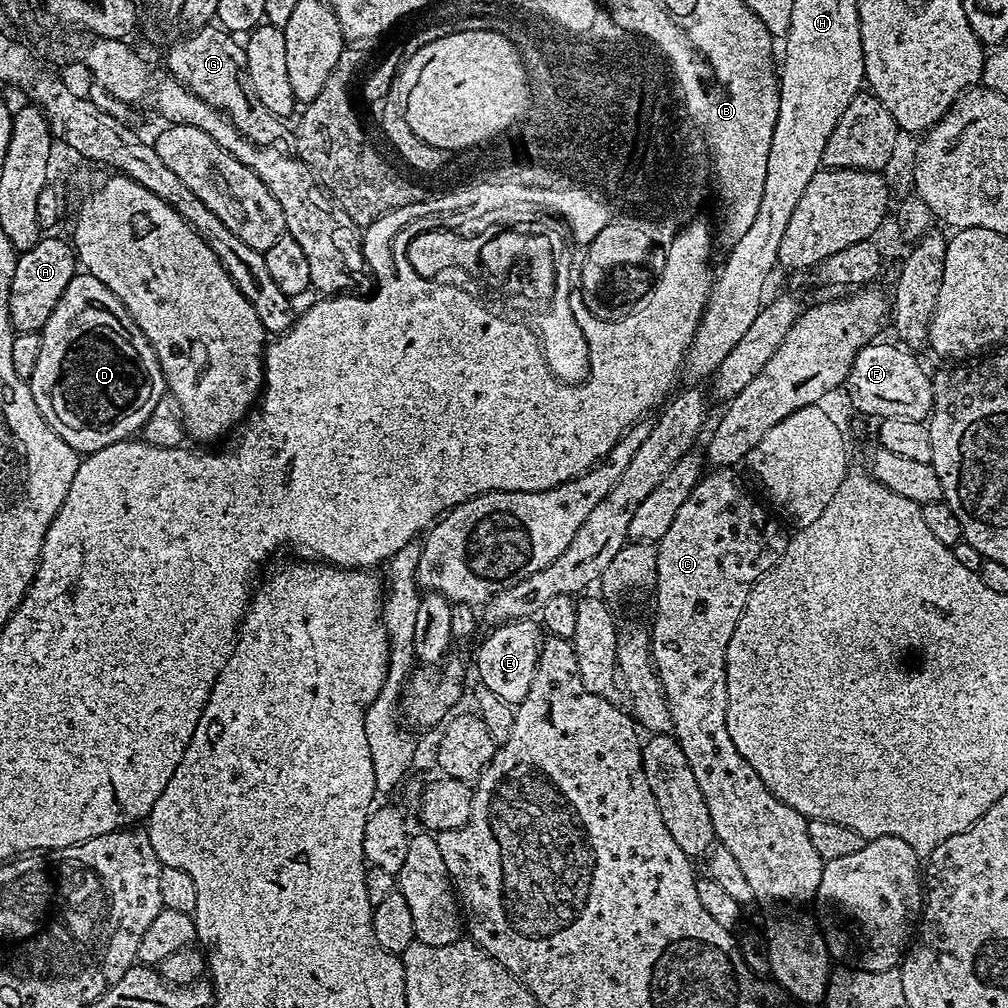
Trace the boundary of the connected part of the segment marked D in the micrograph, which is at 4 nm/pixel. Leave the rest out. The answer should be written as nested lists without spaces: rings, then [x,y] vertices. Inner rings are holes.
[[[77,274],[62,290],[54,314],[40,332],[38,362],[30,387],[34,402],[46,422],[78,454],[97,452],[119,440],[135,437],[154,414],[154,406],[166,394],[160,359],[142,330],[130,318],[126,306],[98,278]]]

